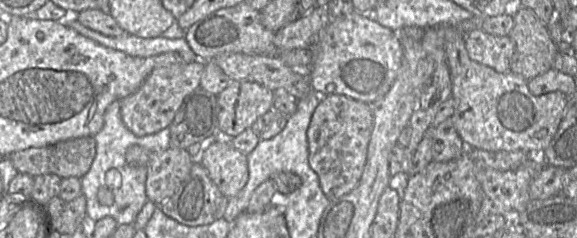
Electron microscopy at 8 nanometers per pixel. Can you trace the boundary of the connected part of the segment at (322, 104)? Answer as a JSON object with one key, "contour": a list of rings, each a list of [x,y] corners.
{"contour":[[[331,94],[322,96],[315,108],[307,130],[308,163],[311,169],[318,175],[321,189],[330,201],[349,193],[358,184],[366,163],[373,124],[374,118],[370,105],[345,95]]]}

